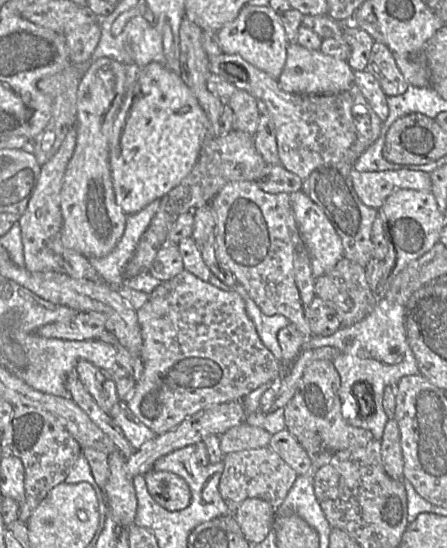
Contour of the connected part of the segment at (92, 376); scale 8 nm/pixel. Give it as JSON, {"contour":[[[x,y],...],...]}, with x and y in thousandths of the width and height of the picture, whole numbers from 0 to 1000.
{"contour":[[[179,657],[168,681],[199,721],[237,754],[244,755],[260,737],[277,735],[264,726],[251,679],[224,673],[199,659]]]}

